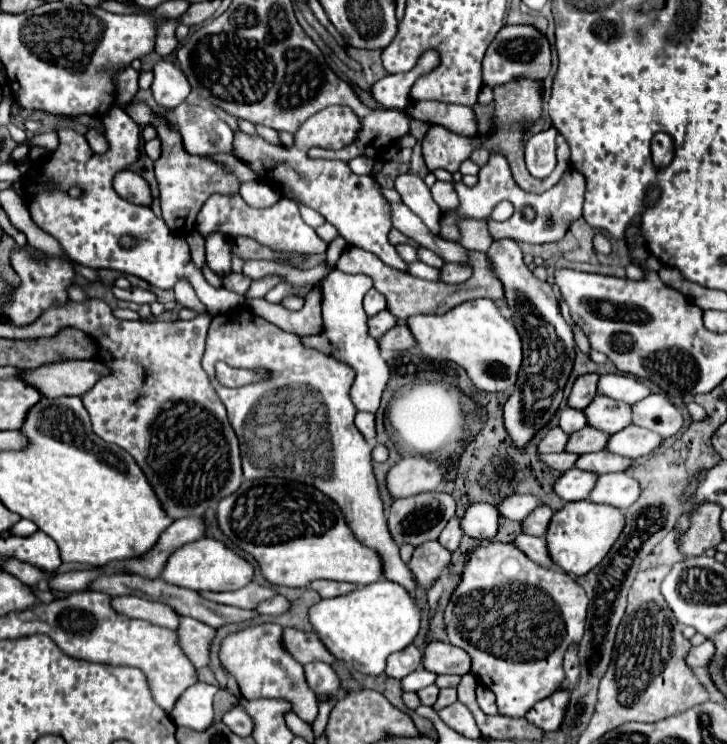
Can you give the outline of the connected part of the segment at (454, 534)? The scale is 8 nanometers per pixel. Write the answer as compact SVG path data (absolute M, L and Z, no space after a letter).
M453 518L453 520L449 520L449 524L443 528L443 532L441 532L441 536L439 536L439 544L443 544L447 550L453 552L453 550L457 550L461 536L463 536L463 532L461 532L461 528L459 528L459 520Z

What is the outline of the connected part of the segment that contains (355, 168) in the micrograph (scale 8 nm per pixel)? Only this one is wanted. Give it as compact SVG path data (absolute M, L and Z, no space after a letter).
M365 155L358 156L348 162L351 171L359 175L369 175L378 160Z

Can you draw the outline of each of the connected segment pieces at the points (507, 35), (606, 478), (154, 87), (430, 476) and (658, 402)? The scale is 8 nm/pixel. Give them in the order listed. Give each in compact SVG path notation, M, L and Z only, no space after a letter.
M505 25L495 40L489 44L483 58L483 80L485 86L495 88L511 80L543 80L551 70L551 48L547 38L530 25Z
M627 472L603 474L597 478L589 500L595 504L607 504L619 510L629 508L639 498L639 484Z
M169 60L157 62L153 68L153 74L155 74L155 80L151 84L151 92L159 106L163 106L165 110L173 110L181 102L185 102L185 98L191 92L191 86L183 76L183 72L173 62Z
M405 456L387 472L387 490L391 498L407 498L421 492L431 492L439 486L443 474L439 466L423 456Z
M651 394L635 402L631 406L631 420L635 426L659 432L663 438L677 434L683 426L681 412L663 394Z

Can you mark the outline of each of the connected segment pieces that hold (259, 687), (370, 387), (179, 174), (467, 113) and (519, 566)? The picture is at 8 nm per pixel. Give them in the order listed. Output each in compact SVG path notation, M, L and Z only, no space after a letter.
M269 622L233 632L223 638L221 648L219 648L219 660L231 674L235 672L235 680L239 684L243 698L247 700L257 700L257 698L287 700L293 712L301 720L311 724L317 716L317 698L305 682L303 666L291 654L283 650L281 632L283 628L279 624L269 624Z
M333 270L327 278L323 278L317 284L303 284L301 288L296 288L288 283L281 282L272 288L265 299L271 303L278 304L285 297L296 296L305 299L313 288L321 290L321 300L323 300L323 330L315 336L305 336L303 344L307 348L319 350L323 354L335 356L341 362L349 364L355 370L355 382L351 386L351 400L357 410L365 412L377 412L383 388L389 380L389 368L385 360L379 354L377 340L367 334L367 314L363 310L363 296L371 288L371 278L365 274L345 274L341 270Z
M127 104L125 112L137 122L137 124L153 124L157 128L157 134L161 138L161 156L155 162L155 176L159 182L159 192L161 192L161 210L163 210L163 220L165 224L185 236L195 228L195 218L197 212L201 210L203 202L213 194L213 192L221 192L221 194L233 194L239 190L239 182L237 178L233 178L231 174L227 174L219 164L215 164L213 160L201 158L201 156L193 156L183 148L183 140L181 134L169 126L161 116L153 116L153 112L149 110L147 104Z
M411 102L407 112L425 122L441 124L457 134L477 136L477 120L472 108L456 104L441 104L441 102Z
M491 542L467 556L461 582L445 606L445 634L449 644L467 650L471 656L471 674L497 696L499 714L521 718L537 702L561 688L565 680L563 656L571 644L579 644L583 638L585 614L587 596L569 574L531 562L515 544Z

